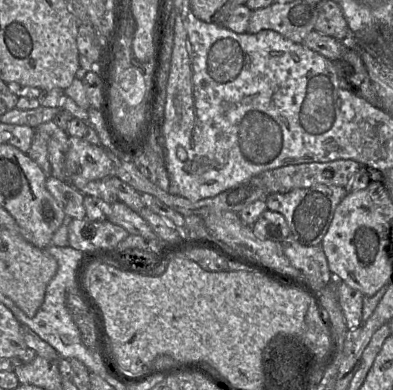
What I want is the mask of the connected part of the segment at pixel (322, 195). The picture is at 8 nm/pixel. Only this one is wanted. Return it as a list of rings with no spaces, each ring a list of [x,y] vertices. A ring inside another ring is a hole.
[[[322,184],[304,189],[294,189],[287,193],[272,193],[266,197],[265,202],[268,210],[284,216],[294,239],[304,246],[317,246],[321,245],[336,207],[347,194],[344,187]]]

